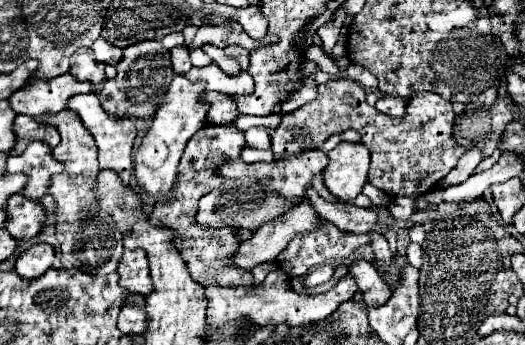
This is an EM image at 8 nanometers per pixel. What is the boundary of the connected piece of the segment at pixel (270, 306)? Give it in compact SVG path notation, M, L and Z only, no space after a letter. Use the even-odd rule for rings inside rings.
M277 268L267 274L265 282L259 288L221 288L221 286L205 288L205 298L209 302L206 323L217 328L217 326L223 326L225 322L247 318L247 320L255 322L257 326L287 324L289 328L293 328L293 326L311 324L311 322L319 322L319 320L327 318L329 314L333 314L339 308L341 302L351 300L357 292L359 292L359 288L355 284L355 278L351 274L347 274L325 294L317 294L317 296L297 294L291 286L289 276Z

